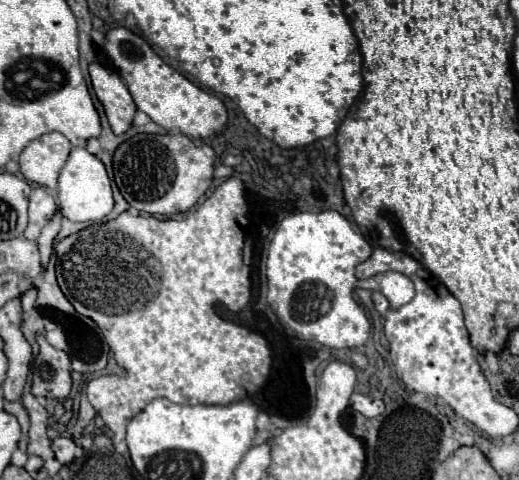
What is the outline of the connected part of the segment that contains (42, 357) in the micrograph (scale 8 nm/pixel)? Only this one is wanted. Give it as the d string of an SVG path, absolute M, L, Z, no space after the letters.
M37 336L39 354L33 362L33 388L35 396L65 400L71 392L71 362L69 356L53 348L45 336Z

